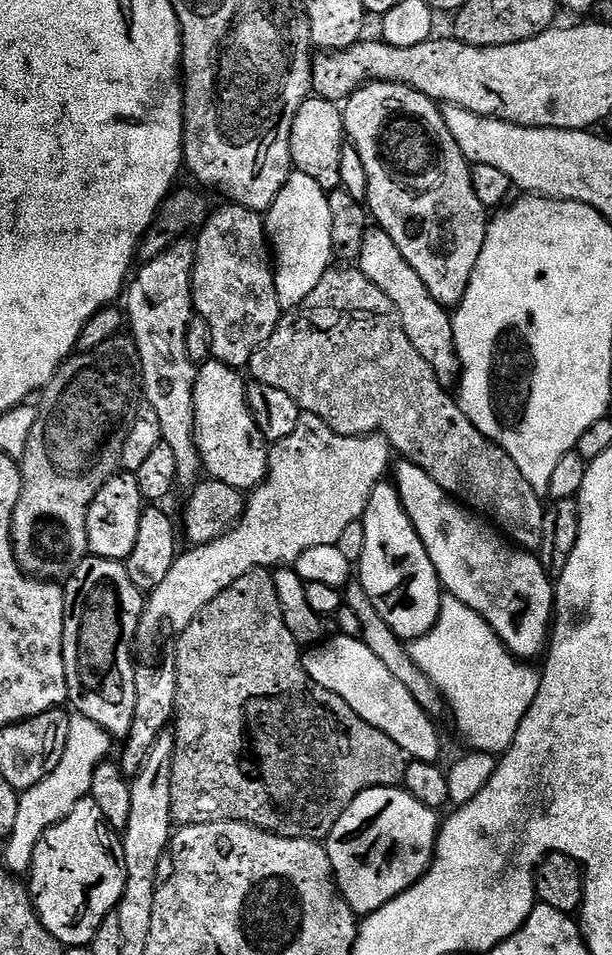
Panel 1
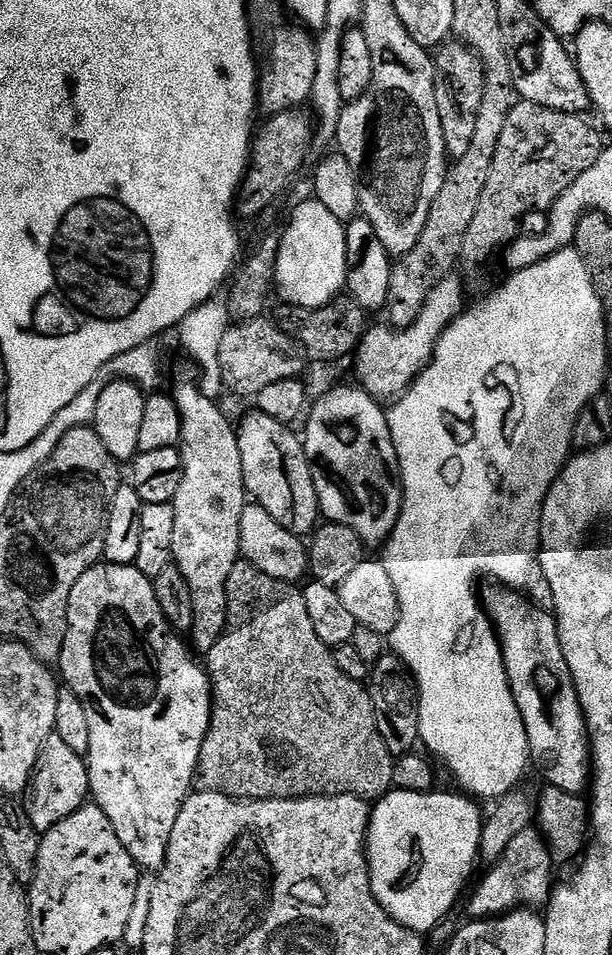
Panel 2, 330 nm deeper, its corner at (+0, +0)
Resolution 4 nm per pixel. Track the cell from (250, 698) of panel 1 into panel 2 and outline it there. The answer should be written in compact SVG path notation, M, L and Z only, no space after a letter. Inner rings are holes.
M241 559L230 570L230 582L226 582L226 598L228 599L228 624L224 628L223 638L216 643L214 650L207 653L206 671L212 681L212 722L202 744L198 780L207 791L221 792L233 796L235 800L297 800L303 796L362 796L369 802L375 802L381 796L388 795L393 787L394 766L396 760L382 734L379 733L375 716L375 706L369 689L352 676L347 676L335 660L333 649L326 647L322 638L318 638L314 630L314 622L310 622L310 614L306 610L306 598L303 591L295 584L288 584L278 578L270 578L270 574L262 574L258 566Z

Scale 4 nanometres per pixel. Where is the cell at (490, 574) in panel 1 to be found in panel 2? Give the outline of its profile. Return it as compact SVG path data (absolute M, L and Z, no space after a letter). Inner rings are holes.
M492 582L489 583L489 585L489 588L486 589L485 592L483 589L482 603L484 605L484 611L487 612L490 619L492 619L492 626L496 630L497 636L500 637L500 649L504 655L504 665L508 671L508 681L512 687L512 693L514 694L514 702L518 706L518 710L522 714L522 722L526 726L526 738L528 739L528 751L530 753L531 763L534 765L534 768L537 768L537 770L544 775L545 781L543 783L547 785L547 787L577 794L583 793L590 784L590 737L588 734L588 724L584 720L584 711L580 705L580 695L574 686L574 678L570 674L570 666L566 662L566 654L562 654L562 642L558 634L555 615L553 615L551 611L537 608L527 595L521 594L517 589L507 587L499 582Z

